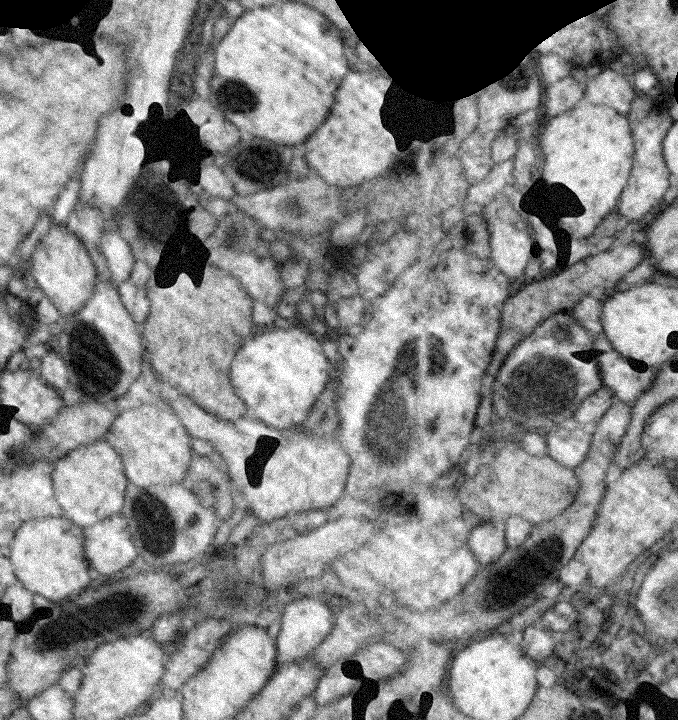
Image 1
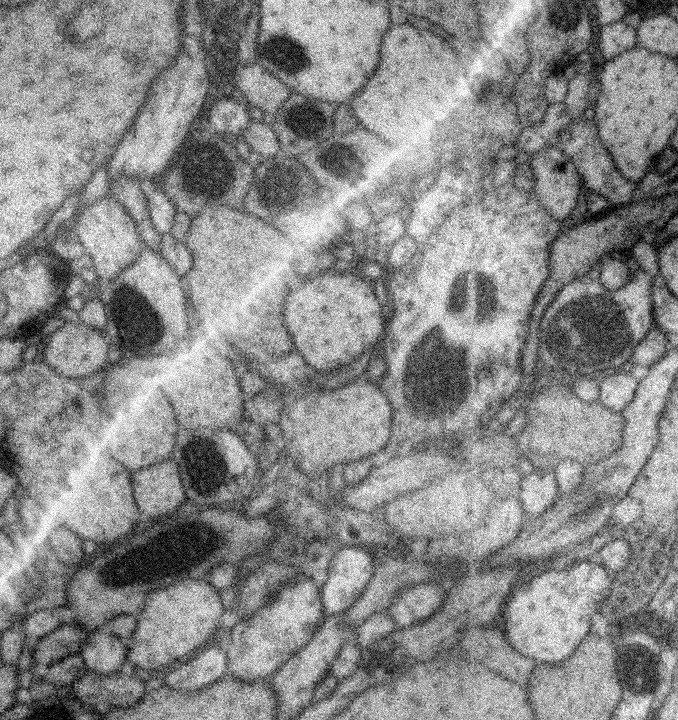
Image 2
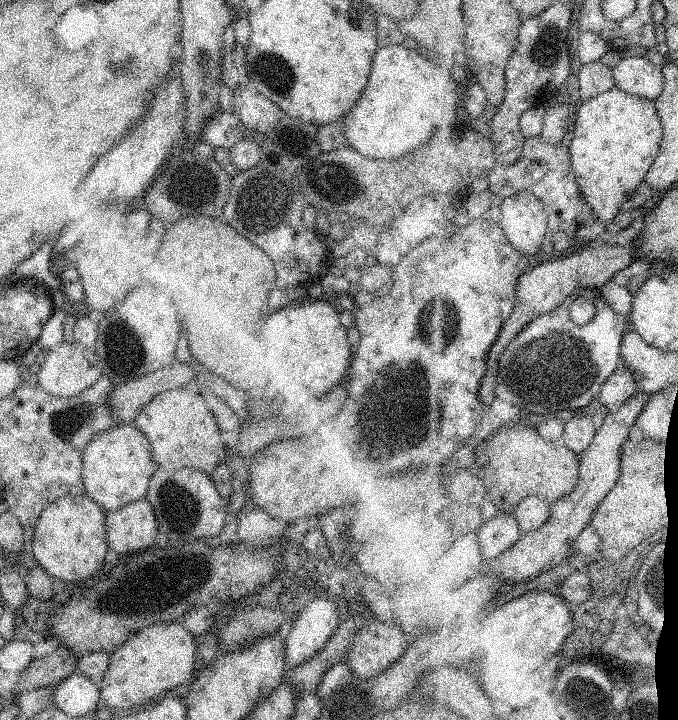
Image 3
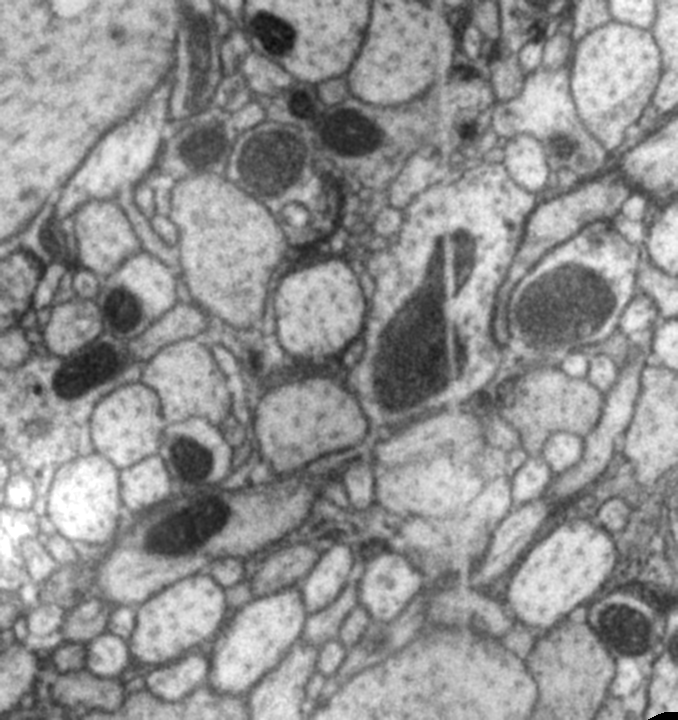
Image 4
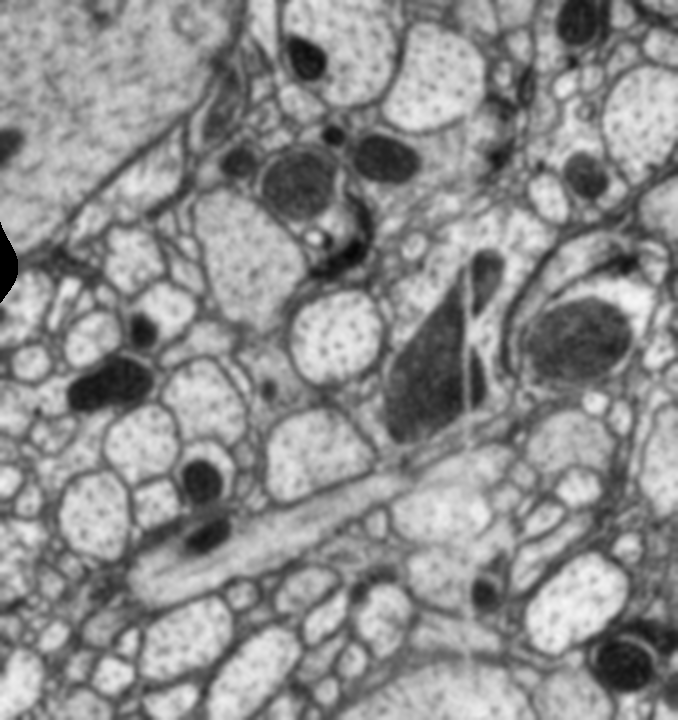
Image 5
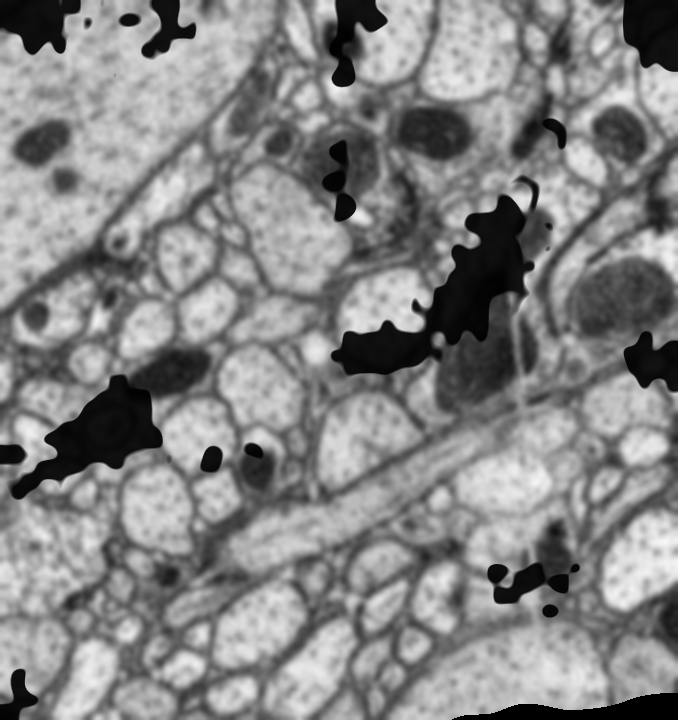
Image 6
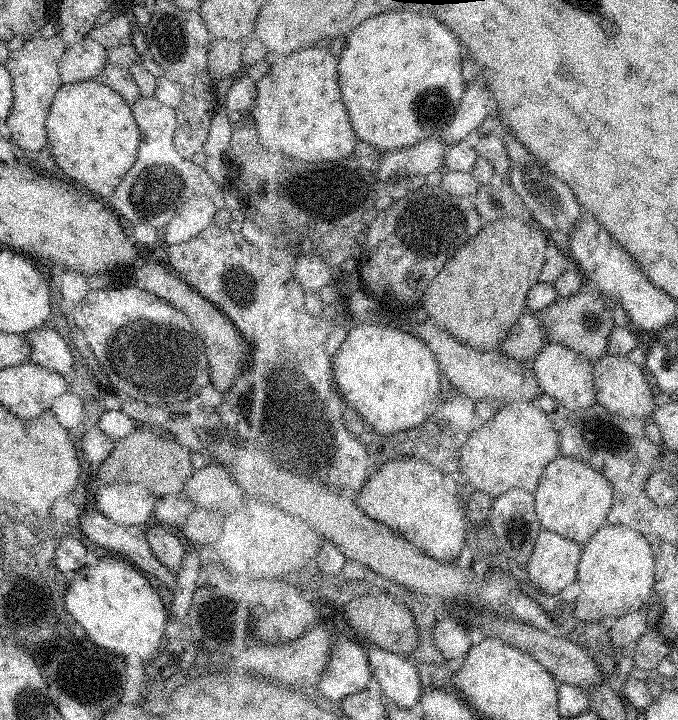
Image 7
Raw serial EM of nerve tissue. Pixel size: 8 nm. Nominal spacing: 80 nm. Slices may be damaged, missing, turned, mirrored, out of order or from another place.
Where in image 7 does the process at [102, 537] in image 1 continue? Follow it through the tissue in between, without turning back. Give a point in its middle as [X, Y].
[553, 566]

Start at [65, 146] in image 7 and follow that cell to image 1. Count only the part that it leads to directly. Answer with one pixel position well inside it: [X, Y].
[589, 154]

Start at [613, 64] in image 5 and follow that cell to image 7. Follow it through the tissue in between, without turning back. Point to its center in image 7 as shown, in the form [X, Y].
[116, 78]

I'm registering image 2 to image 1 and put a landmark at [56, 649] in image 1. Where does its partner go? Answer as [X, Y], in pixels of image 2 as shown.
[105, 592]

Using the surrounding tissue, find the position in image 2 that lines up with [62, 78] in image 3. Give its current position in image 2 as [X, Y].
[80, 70]

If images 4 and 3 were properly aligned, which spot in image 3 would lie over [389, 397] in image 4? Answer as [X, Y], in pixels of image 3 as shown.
[365, 451]

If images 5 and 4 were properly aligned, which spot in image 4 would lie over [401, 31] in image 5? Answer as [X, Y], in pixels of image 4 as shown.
[370, 4]

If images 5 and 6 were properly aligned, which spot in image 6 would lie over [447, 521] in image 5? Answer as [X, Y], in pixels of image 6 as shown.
[506, 489]

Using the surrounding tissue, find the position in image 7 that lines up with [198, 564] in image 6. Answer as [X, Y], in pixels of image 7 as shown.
[574, 624]

